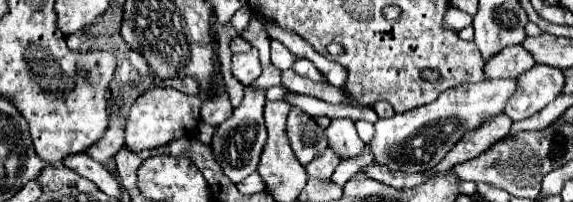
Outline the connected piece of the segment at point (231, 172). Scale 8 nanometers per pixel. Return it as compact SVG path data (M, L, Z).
M246 87L244 89L244 99L242 103L234 109L232 117L228 121L224 121L212 139L212 151L216 161L220 163L224 175L232 181L238 183L244 177L248 177L252 171L256 171L264 141L266 141L266 127L264 127L264 117L262 117L262 109L266 103L266 91L264 89L254 89L254 87Z

